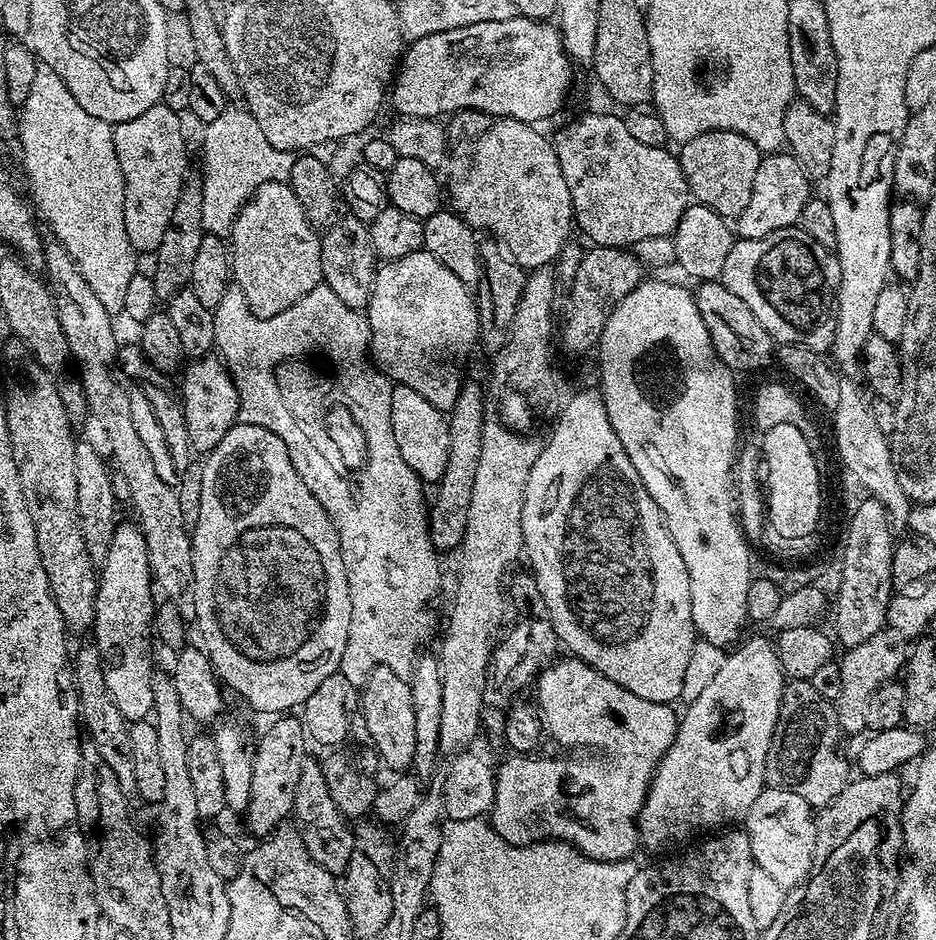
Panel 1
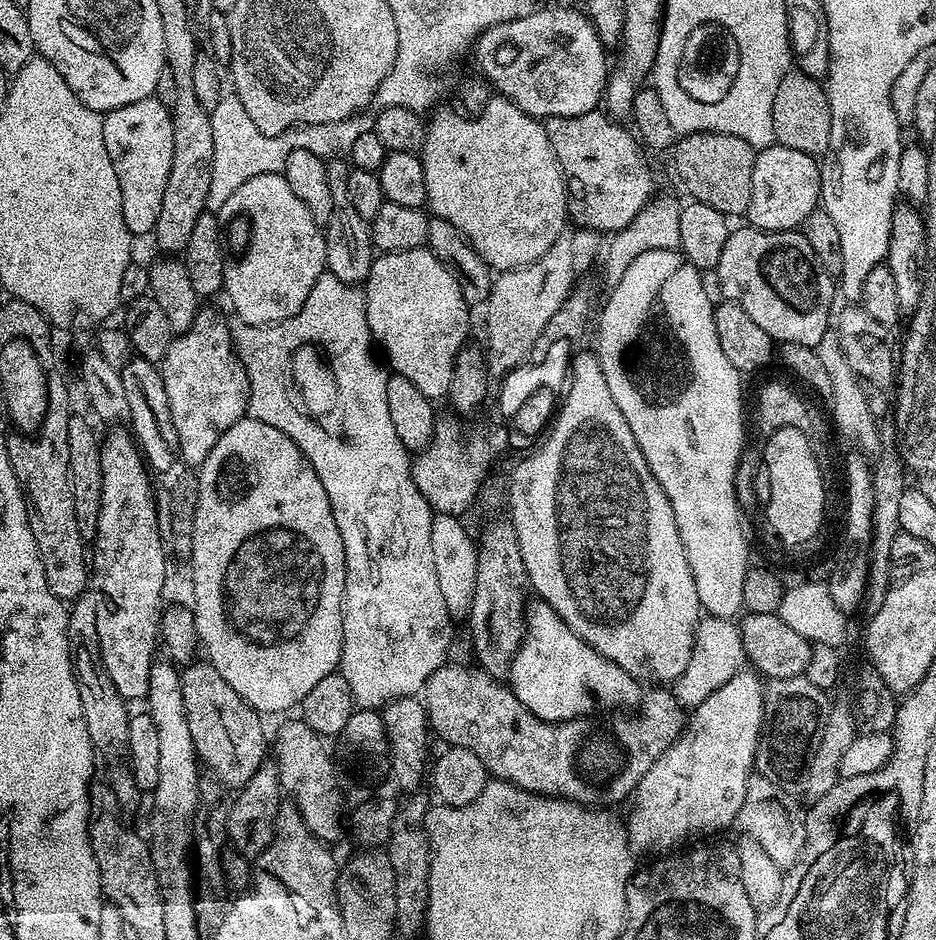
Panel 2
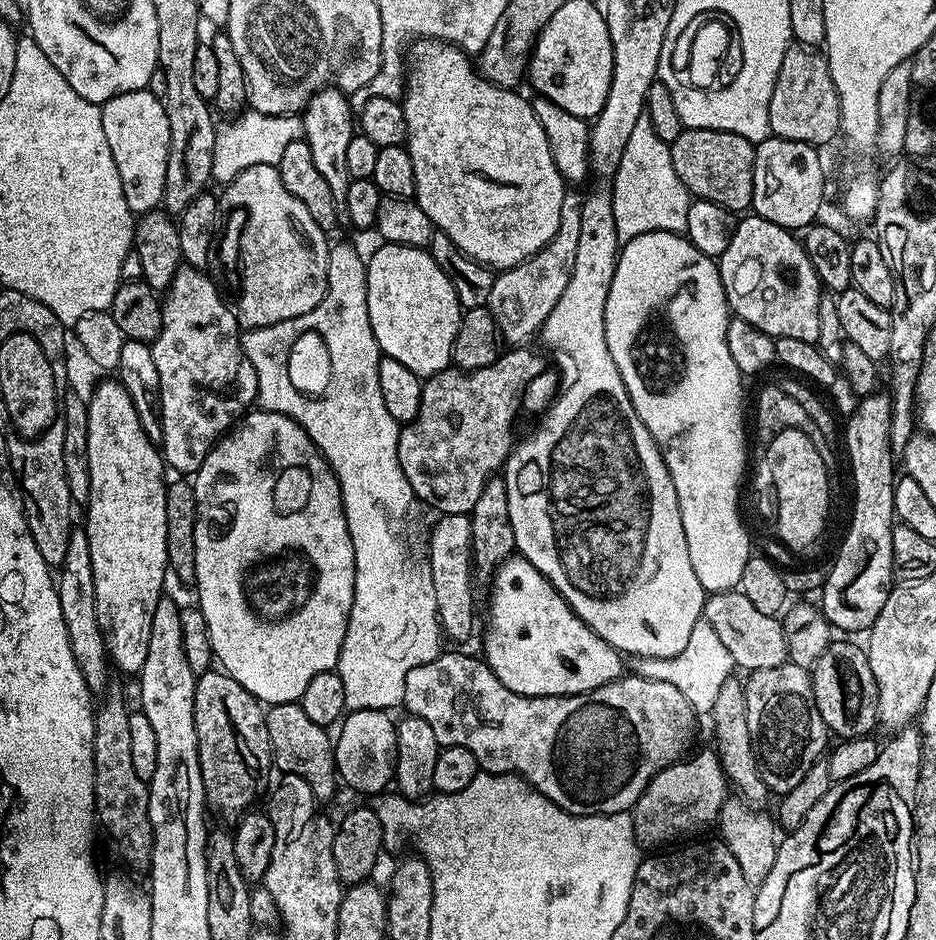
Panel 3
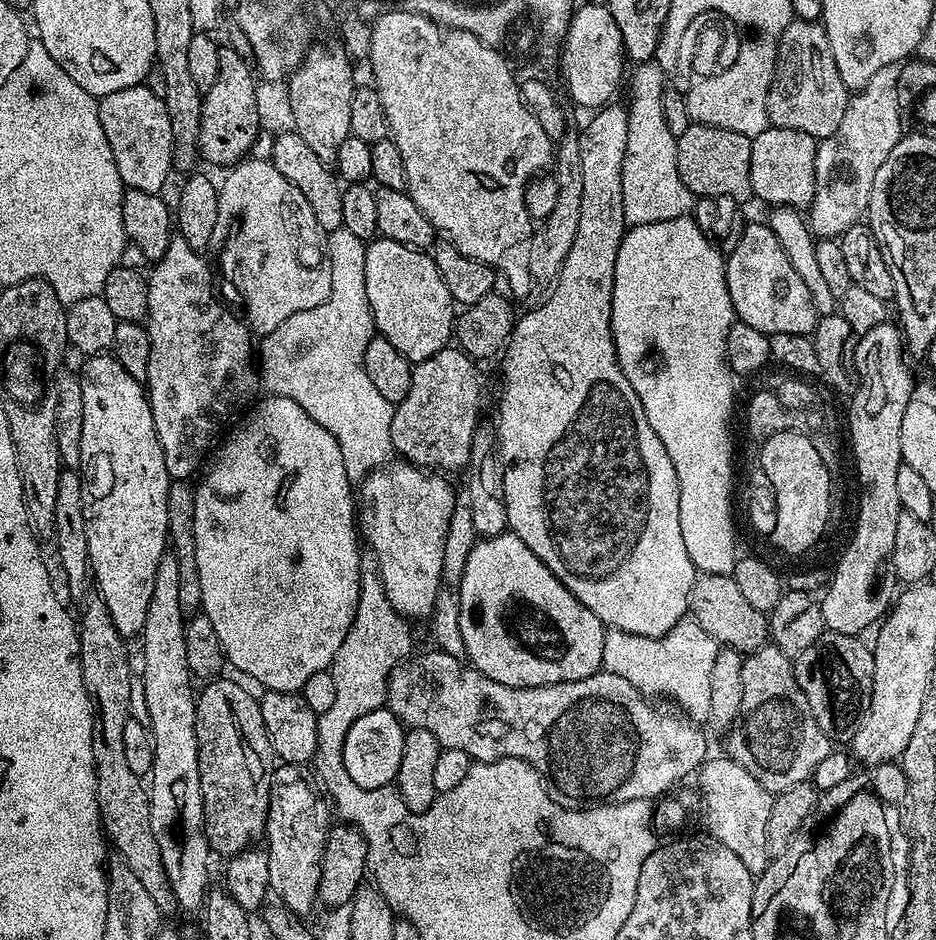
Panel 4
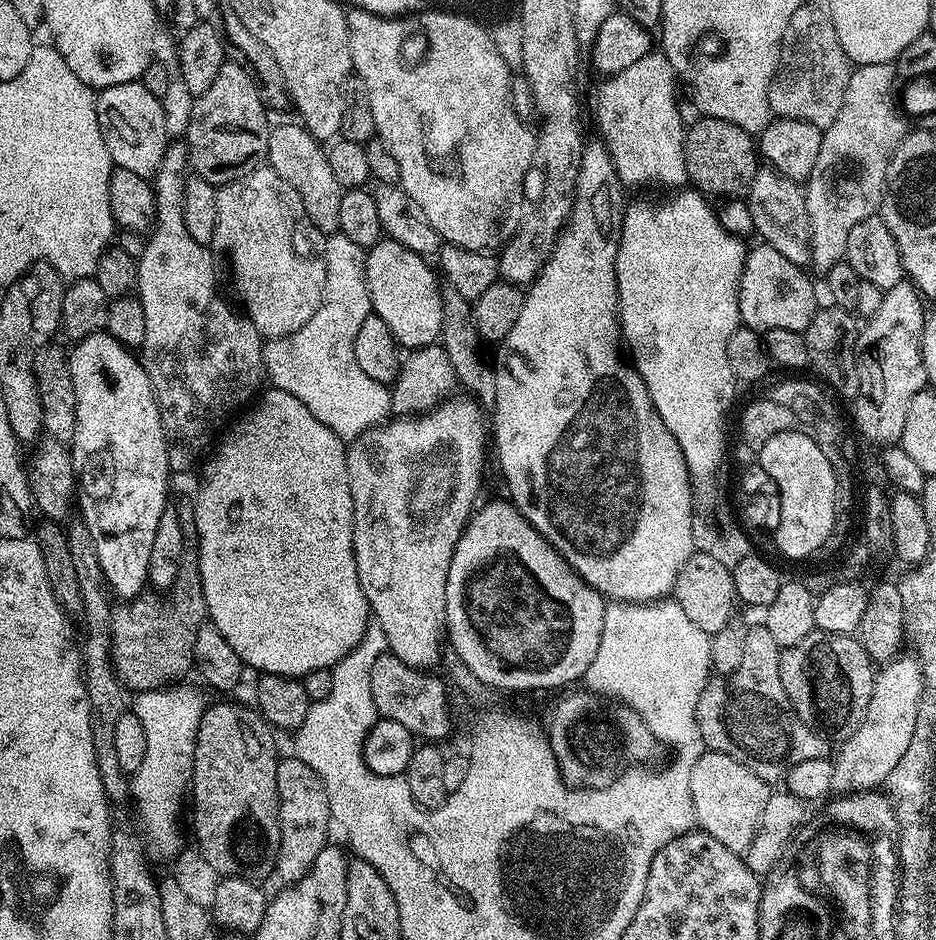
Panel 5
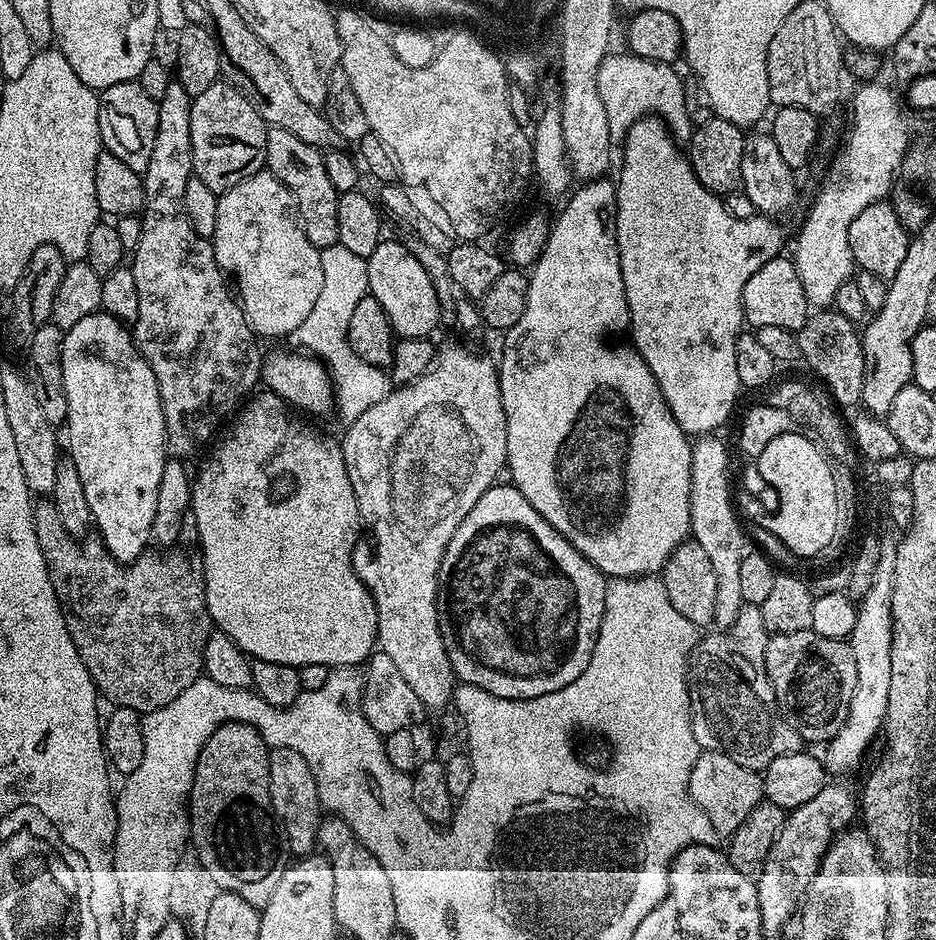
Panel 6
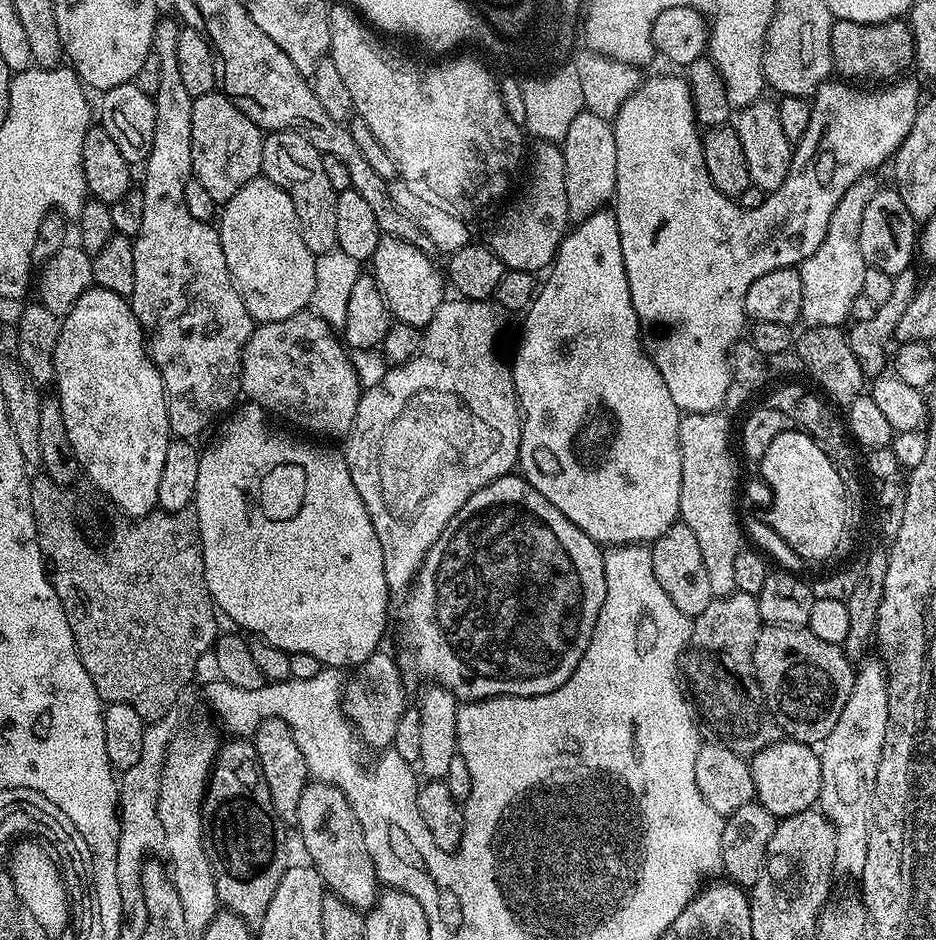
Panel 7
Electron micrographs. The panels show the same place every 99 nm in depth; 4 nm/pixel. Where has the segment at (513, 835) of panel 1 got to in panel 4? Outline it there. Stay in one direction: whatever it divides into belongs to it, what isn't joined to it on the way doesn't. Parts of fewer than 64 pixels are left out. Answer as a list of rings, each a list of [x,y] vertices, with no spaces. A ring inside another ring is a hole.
[[[510,530],[497,536],[485,536],[464,560],[464,573],[460,576],[460,620],[465,657],[482,674],[515,688],[533,688],[543,684],[557,684],[581,680],[601,671],[604,663],[606,625],[598,619],[566,586],[546,567]]]

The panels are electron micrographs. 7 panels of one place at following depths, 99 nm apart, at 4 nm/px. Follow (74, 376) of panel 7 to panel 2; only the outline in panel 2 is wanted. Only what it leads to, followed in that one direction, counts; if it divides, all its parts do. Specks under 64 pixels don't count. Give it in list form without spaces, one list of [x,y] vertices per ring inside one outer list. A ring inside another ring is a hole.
[[[112,430],[107,437],[103,437],[100,446],[100,458],[102,460],[102,506],[98,510],[98,530],[96,531],[95,540],[90,544],[90,588],[91,595],[96,603],[98,610],[98,642],[102,650],[102,666],[106,666],[106,674],[110,674],[110,682],[114,682],[114,690],[118,690],[118,694],[122,694],[125,702],[133,702],[132,700],[143,701],[148,694],[150,686],[150,670],[154,661],[157,659],[156,648],[158,652],[158,637],[160,634],[160,614],[162,611],[162,603],[160,599],[164,596],[164,579],[168,576],[168,560],[164,557],[164,548],[166,552],[166,540],[160,531],[160,523],[156,517],[157,499],[152,498],[152,484],[148,481],[149,469],[146,467],[145,459],[141,455],[141,449],[137,442],[127,431],[116,432],[120,430]]]

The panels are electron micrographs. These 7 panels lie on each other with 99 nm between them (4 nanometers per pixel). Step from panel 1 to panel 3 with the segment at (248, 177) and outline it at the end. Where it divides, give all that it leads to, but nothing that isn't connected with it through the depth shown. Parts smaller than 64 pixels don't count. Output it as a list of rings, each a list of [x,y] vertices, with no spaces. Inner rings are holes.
[[[245,109],[232,122],[221,125],[216,131],[214,166],[212,177],[215,183],[227,184],[242,170],[256,165],[279,165],[283,151],[290,142],[303,139],[305,124],[301,115],[264,115],[260,111]]]

